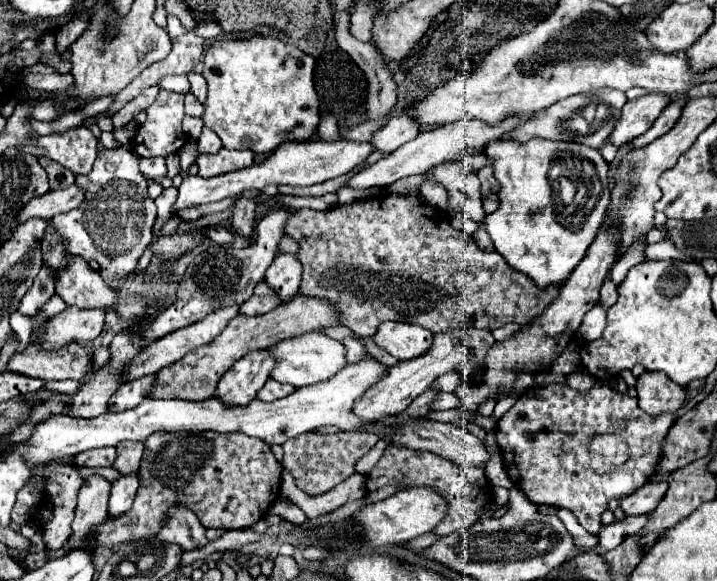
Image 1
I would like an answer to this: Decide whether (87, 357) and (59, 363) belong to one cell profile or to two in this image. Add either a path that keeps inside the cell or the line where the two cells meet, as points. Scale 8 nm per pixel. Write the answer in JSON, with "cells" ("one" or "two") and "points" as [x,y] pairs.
{"cells":"one","points":[[71,373],[60,362]]}

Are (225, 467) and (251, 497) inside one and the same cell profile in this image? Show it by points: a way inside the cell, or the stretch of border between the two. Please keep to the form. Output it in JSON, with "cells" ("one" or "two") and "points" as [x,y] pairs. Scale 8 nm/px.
{"cells":"one","points":[[252,496]]}

